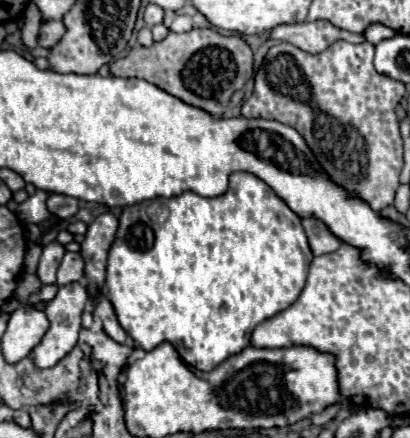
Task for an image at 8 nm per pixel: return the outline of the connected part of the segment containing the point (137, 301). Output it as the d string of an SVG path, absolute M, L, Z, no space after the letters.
M234 172L230 176L230 188L226 194L216 196L216 198L204 198L194 192L184 192L174 198L156 198L156 200L146 200L134 206L126 206L124 212L120 214L120 226L116 232L116 240L108 252L108 274L106 274L106 298L112 302L120 326L138 342L144 350L152 350L162 342L170 342L180 358L198 368L198 370L212 370L220 362L224 362L228 356L242 352L250 344L250 334L252 330L264 322L266 318L286 310L302 292L308 276L308 264L312 260L312 252L308 248L308 240L300 222L300 216L296 216L268 184L264 184L260 178L248 174L248 172Z

